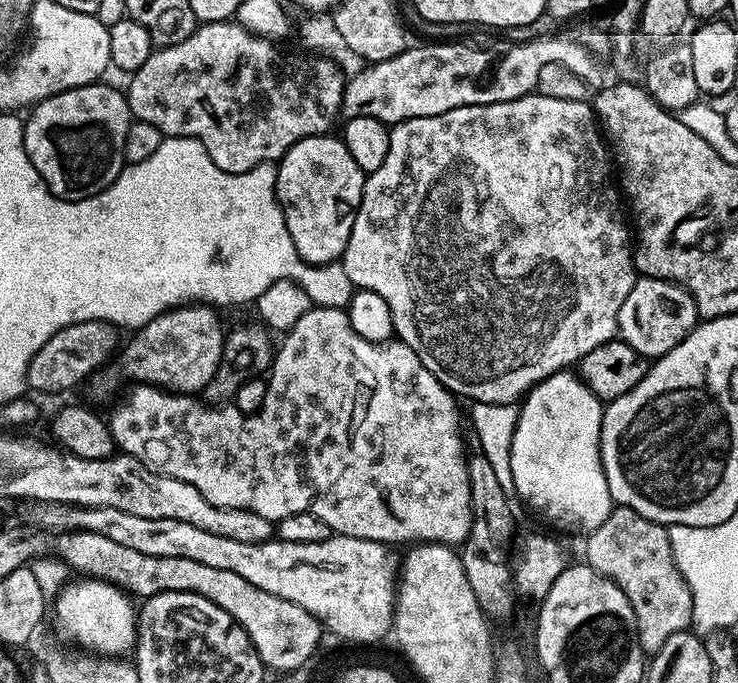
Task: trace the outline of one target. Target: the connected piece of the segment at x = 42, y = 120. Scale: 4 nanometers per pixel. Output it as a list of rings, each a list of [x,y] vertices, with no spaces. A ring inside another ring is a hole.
[[[105,82],[83,84],[65,92],[59,92],[49,100],[41,100],[27,113],[24,120],[24,149],[42,182],[59,200],[85,200],[106,190],[118,178],[126,166],[126,134],[130,134],[133,114],[128,97],[123,91],[111,88]]]

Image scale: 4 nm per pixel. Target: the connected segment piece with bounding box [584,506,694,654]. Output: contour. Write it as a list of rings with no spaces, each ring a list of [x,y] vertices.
[[[616,506],[606,518],[606,522],[602,522],[602,526],[587,533],[586,540],[588,545],[585,546],[584,552],[588,555],[586,557],[588,567],[608,580],[613,580],[618,590],[626,594],[634,610],[638,638],[645,653],[657,652],[666,642],[666,638],[685,631],[691,625],[694,609],[692,595],[688,589],[688,581],[682,578],[678,570],[677,561],[672,553],[672,537],[664,524],[654,522],[650,518],[642,518],[642,514],[629,508]]]

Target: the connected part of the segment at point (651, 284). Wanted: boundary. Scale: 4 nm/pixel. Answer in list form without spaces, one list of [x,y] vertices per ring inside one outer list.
[[[641,275],[630,294],[626,294],[626,302],[622,302],[622,310],[618,314],[618,336],[639,356],[659,358],[674,350],[674,346],[692,333],[698,322],[688,322],[688,318],[698,318],[698,313],[696,303],[683,286],[670,280],[655,280],[653,276]]]

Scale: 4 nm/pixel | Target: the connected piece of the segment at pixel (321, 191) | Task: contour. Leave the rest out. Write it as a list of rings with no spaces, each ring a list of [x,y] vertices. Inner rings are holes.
[[[339,135],[304,136],[276,164],[276,197],[286,218],[286,230],[298,250],[300,259],[313,266],[334,264],[343,257],[346,242],[350,242],[350,230],[354,230],[354,218],[360,209],[366,173],[354,162],[350,150],[346,150]]]

